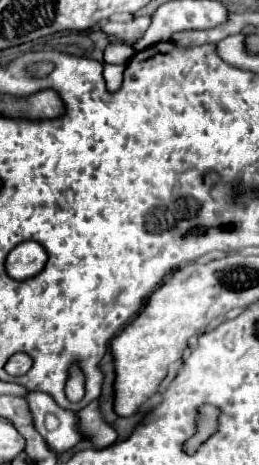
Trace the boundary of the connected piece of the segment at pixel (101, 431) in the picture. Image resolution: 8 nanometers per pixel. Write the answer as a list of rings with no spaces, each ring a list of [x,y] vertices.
[[[93,400],[79,412],[79,424],[81,424],[81,430],[87,434],[87,438],[95,442],[99,448],[105,448],[117,440],[115,428],[109,422],[105,422],[101,414],[99,400]]]

